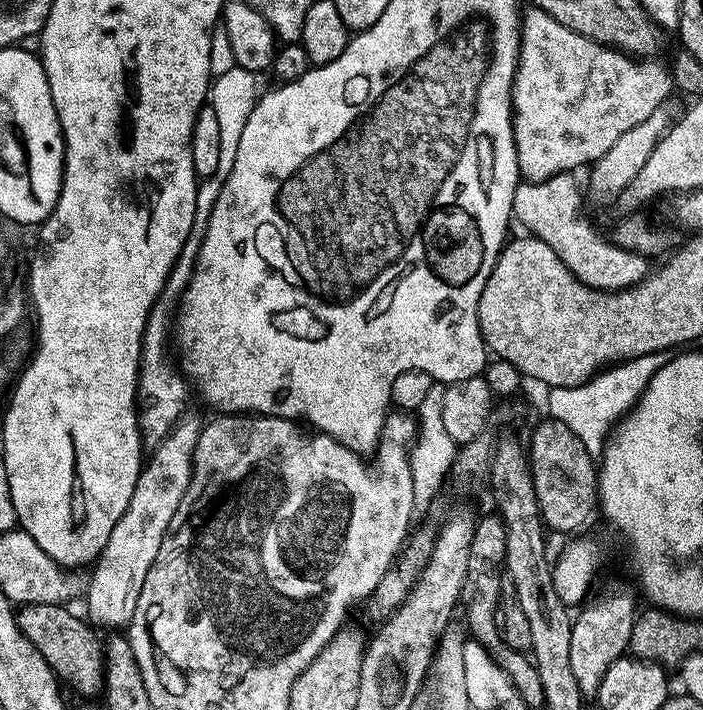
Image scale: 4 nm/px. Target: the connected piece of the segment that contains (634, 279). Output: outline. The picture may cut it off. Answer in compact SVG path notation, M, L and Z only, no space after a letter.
M560 172L550 179L522 182L512 199L513 219L519 221L529 235L550 246L584 285L604 291L631 288L648 275L650 265L646 262L647 257L633 249L623 248L619 243L608 242L586 219L578 216L584 196L583 193L581 196L574 177L573 173Z

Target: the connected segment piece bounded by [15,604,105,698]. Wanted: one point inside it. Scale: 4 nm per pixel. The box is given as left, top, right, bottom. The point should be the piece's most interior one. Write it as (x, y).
(53, 630)

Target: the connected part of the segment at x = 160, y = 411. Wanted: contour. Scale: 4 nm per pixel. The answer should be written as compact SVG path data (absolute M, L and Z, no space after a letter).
M236 65L226 70L226 73L215 77L209 85L208 106L217 115L221 139L218 168L212 176L203 179L197 185L194 224L190 226L190 232L168 273L159 298L152 304L152 313L148 316L148 325L144 328L144 342L140 346L140 375L136 377L136 411L138 413L136 425L140 428L143 443L148 446L161 444L169 432L181 423L180 411L184 408L183 400L188 394L189 385L178 371L177 365L173 361L173 365L168 361L167 344L168 340L170 344L170 325L174 320L174 305L182 297L189 284L189 278L192 277L196 258L206 234L206 226L213 210L213 202L216 201L216 193L220 191L225 178L229 176L234 155L237 153L238 141L242 138L243 127L249 121L249 116L259 99L260 89L258 90L256 80L258 78L255 73Z

